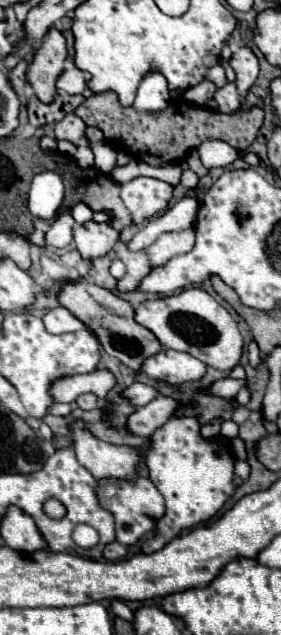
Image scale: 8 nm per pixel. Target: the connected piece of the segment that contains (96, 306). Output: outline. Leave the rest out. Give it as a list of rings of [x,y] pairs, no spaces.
[[[67,280],[57,292],[57,302],[59,302],[59,306],[67,308],[75,318],[79,318],[93,332],[93,336],[99,340],[99,344],[103,346],[103,350],[109,356],[121,360],[131,370],[139,370],[145,358],[149,358],[161,350],[159,340],[147,328],[143,328],[135,322],[133,306],[129,302],[125,302],[123,298],[115,296],[107,288],[101,288],[87,280]]]

